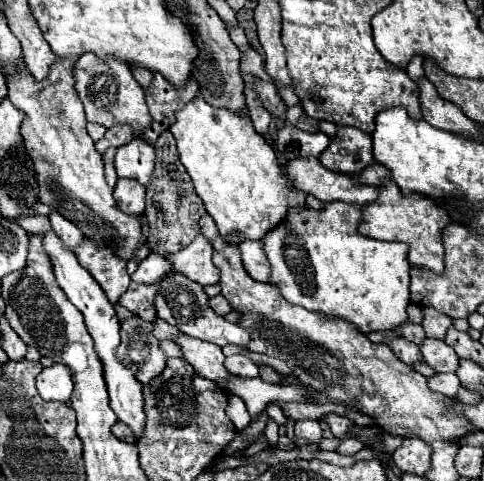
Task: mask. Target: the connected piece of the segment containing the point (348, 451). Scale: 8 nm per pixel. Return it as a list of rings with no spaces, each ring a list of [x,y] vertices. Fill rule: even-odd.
[[[348,438],[341,442],[336,452],[346,455],[354,455],[364,448],[362,442],[356,438]]]

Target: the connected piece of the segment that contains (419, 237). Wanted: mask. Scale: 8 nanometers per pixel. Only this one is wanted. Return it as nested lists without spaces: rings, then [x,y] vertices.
[[[370,164],[360,174],[353,176],[356,182],[379,186],[379,195],[376,202],[370,206],[364,206],[362,220],[358,224],[358,232],[376,240],[396,240],[406,242],[410,246],[408,258],[414,268],[426,268],[434,274],[444,272],[444,244],[442,244],[442,228],[446,228],[452,218],[448,212],[438,206],[432,198],[414,193],[403,196],[399,188],[390,179],[390,172],[387,168],[380,167],[380,164]]]

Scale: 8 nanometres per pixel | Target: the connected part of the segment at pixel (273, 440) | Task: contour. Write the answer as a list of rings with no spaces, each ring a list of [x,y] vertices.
[[[269,417],[264,434],[267,437],[270,446],[272,446],[273,448],[277,447],[278,445],[279,439],[278,429],[279,426],[275,423],[275,421],[271,417]]]

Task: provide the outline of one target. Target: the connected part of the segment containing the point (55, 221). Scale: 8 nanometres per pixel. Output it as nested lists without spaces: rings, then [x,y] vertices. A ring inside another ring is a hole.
[[[52,212],[50,214],[50,222],[52,222],[52,230],[58,234],[58,238],[62,240],[62,244],[68,248],[68,250],[76,250],[82,240],[84,240],[84,234],[70,222],[66,220],[64,216],[60,216],[58,212]]]

